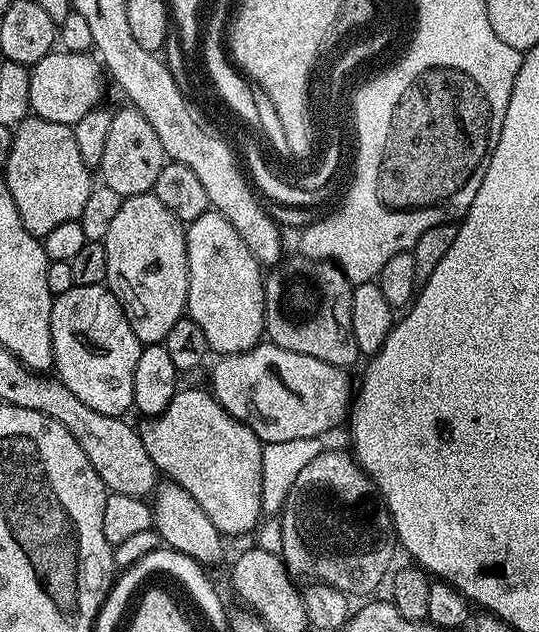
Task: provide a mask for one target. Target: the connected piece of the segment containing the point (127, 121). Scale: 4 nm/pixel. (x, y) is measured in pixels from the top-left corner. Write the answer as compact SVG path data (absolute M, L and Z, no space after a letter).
M124 106L121 112L112 112L110 134L106 137L105 148L102 149L98 176L104 179L105 186L116 198L152 192L165 162L164 147L162 142L158 142L158 134L154 134L154 126L146 122L137 108Z

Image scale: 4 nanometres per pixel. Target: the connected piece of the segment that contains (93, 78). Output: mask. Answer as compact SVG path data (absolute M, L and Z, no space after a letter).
M53 50L46 54L46 58L42 58L36 64L31 65L28 77L30 78L30 102L28 103L31 115L39 116L41 120L46 122L58 122L59 124L76 124L82 118L86 118L86 114L90 110L101 107L102 101L100 100L104 96L104 76L106 80L106 72L102 67L99 59L95 55L86 52L66 52L63 50Z

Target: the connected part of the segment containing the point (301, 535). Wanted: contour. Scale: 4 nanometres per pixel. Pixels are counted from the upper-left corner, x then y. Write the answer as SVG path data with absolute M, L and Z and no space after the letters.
M325 450L318 454L318 458L312 459L299 472L294 486L290 486L290 494L278 519L280 519L280 544L284 547L282 559L289 576L293 578L305 576L305 581L329 584L353 597L354 595L367 597L372 594L367 592L374 591L383 580L385 583L393 567L392 555L398 552L392 515L376 491L376 484L360 469L360 464L351 451Z

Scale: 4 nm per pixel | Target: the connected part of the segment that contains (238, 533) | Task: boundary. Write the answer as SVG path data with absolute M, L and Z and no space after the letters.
M181 387L170 398L170 406L162 410L162 414L145 419L138 431L142 438L142 446L146 446L146 454L154 462L157 473L164 472L171 483L182 486L206 514L210 514L210 522L225 537L239 538L251 533L252 527L262 519L262 450L264 444L256 437L254 430L238 418L234 418L219 404L211 391L200 388Z

